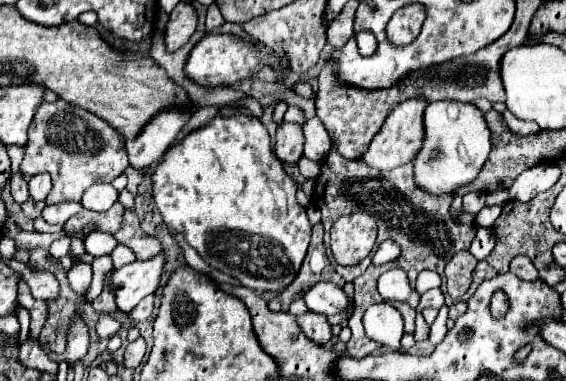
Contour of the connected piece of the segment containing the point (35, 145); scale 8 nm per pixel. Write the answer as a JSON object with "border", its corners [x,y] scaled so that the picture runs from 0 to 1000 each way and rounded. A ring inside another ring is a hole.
{"border":[[[76,268],[51,331],[51,373],[37,451],[48,462],[83,451],[94,472],[94,499],[83,514],[83,541],[108,530],[143,530],[147,504],[164,483],[193,483],[228,436],[217,362],[168,299],[125,278],[122,268]]]}

